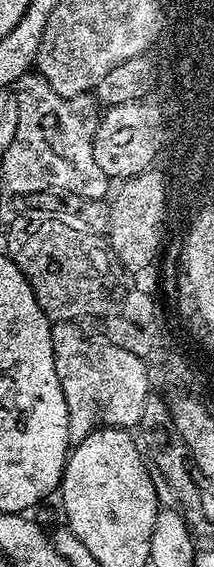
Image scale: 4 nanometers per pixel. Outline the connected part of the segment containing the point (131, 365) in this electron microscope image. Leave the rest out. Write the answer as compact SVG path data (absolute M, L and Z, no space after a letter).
M52 322L54 368L66 396L68 440L75 444L101 428L139 427L142 408L150 397L147 368L134 352L93 340L69 322Z

